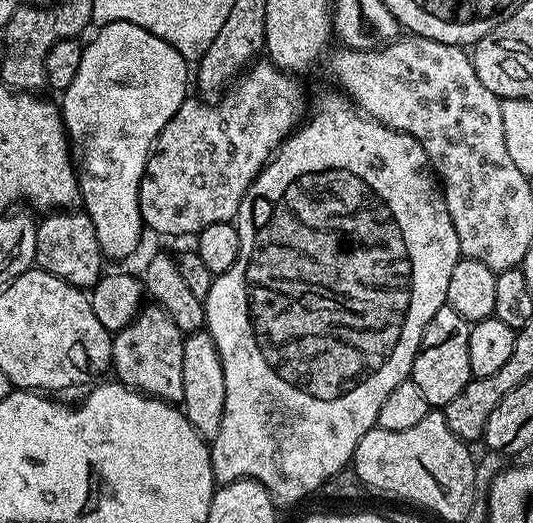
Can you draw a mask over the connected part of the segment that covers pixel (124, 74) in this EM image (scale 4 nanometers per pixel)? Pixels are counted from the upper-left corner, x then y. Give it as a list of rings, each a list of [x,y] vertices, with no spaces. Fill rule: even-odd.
[[[111,21],[95,31],[92,42],[84,45],[78,75],[74,75],[70,87],[62,90],[64,102],[59,102],[58,108],[64,118],[70,152],[78,170],[83,212],[88,214],[90,223],[94,223],[101,253],[105,258],[120,261],[139,247],[140,236],[146,233],[140,214],[140,180],[144,178],[148,155],[162,127],[166,127],[178,107],[189,100],[190,62],[173,45],[134,23]]]

